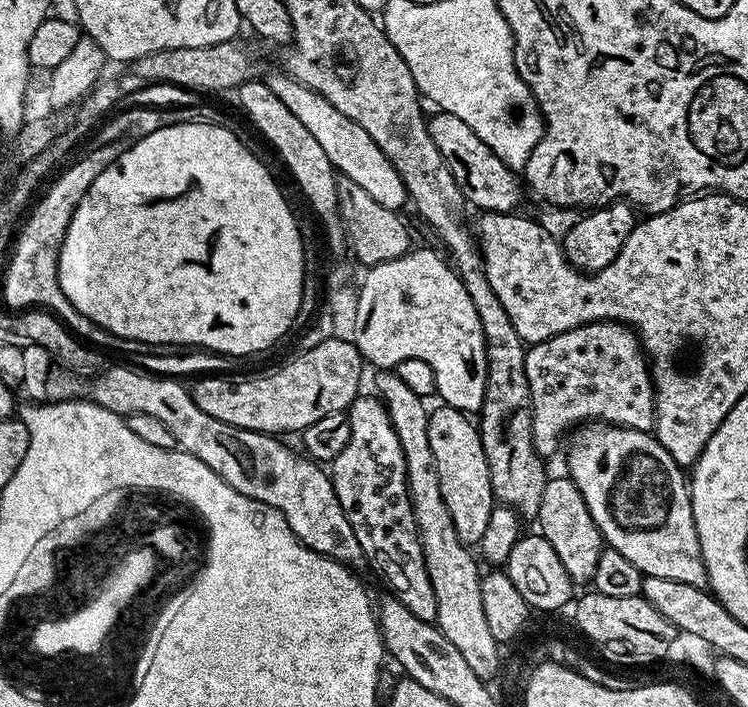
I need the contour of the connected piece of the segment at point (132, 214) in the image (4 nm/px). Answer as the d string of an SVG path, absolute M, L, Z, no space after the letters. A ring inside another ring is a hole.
M175 124L174 126L166 126L162 130L154 130L154 134L146 134L142 139L129 143L127 147L125 147L124 153L119 156L113 164L106 166L106 170L102 170L102 174L98 174L98 178L94 178L94 182L90 182L90 190L86 190L84 198L82 202L78 202L78 206L74 210L74 218L70 218L70 226L66 230L66 238L62 242L60 261L58 262L58 278L62 286L62 292L66 294L66 298L70 298L74 310L78 310L78 314L86 314L86 318L90 318L91 321L100 328L104 328L110 334L114 334L118 338L137 340L146 346L152 346L152 344L191 346L196 350L207 350L213 354L223 354L229 358L235 358L235 356L252 356L255 352L264 352L267 348L274 347L291 328L294 328L296 315L298 314L298 306L302 306L304 262L306 259L304 240L300 237L300 224L296 221L296 216L292 213L292 208L288 205L287 198L280 193L280 188L276 185L275 178L268 173L267 166L264 165L230 129L228 129L228 126L224 124Z

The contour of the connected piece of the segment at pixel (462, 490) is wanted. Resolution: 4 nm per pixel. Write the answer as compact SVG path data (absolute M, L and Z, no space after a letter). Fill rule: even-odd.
M441 403L440 408L433 407L428 413L428 429L430 430L430 451L434 454L434 466L438 474L438 486L442 490L442 502L446 502L446 510L450 510L450 518L454 521L454 530L458 530L458 538L469 546L479 545L486 534L486 526L490 526L490 514L494 507L494 497L490 486L490 470L486 462L486 454L482 450L482 438L479 427L472 424L465 413Z

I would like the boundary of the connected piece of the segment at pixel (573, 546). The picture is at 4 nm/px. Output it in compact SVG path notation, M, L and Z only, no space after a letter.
M567 475L549 479L546 490L542 490L542 506L538 517L539 535L545 536L554 546L554 554L562 558L562 566L566 566L566 574L570 574L573 582L591 581L594 566L598 566L600 551L606 547L604 537L600 535L590 510L578 490L578 486Z

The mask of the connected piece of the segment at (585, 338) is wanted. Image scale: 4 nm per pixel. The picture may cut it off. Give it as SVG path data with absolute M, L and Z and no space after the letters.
M599 320L531 345L526 354L526 378L532 395L534 446L541 458L555 454L556 436L589 422L653 431L656 390L652 387L650 361L640 337L629 325Z

